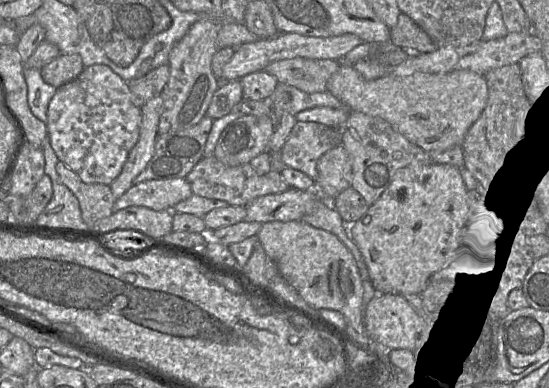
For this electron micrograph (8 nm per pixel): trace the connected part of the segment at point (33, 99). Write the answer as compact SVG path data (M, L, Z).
M24 63L24 78L27 84L27 101L35 117L47 121L48 105L57 88L44 82L40 69L27 68Z

